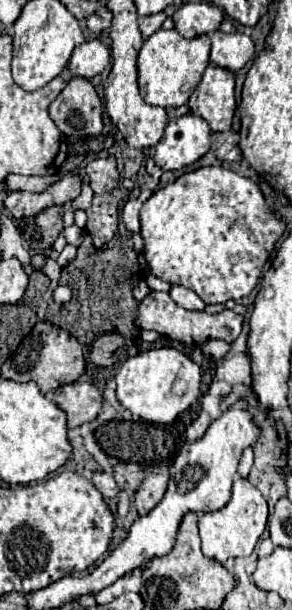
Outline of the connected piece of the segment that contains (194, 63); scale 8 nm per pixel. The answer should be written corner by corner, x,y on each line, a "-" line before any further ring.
160,29
148,37
138,55
138,87
140,95
148,105
158,107
180,107
186,105
192,91
200,85
204,69
210,65
210,37
202,35
196,39
184,39
176,29

